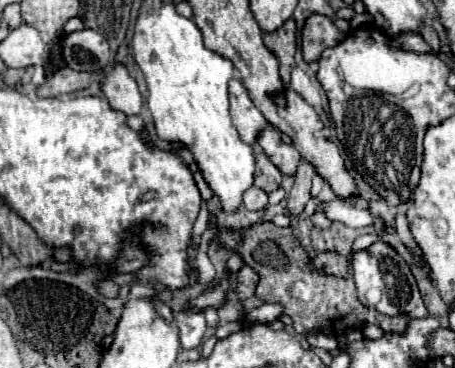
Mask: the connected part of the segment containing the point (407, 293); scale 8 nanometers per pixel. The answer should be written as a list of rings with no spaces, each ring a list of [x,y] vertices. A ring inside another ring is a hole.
[[[373,243],[367,251],[355,253],[353,261],[353,277],[359,293],[359,301],[369,309],[377,309],[385,315],[407,315],[411,319],[427,317],[427,309],[419,295],[417,283],[407,267],[407,263],[385,243]]]

